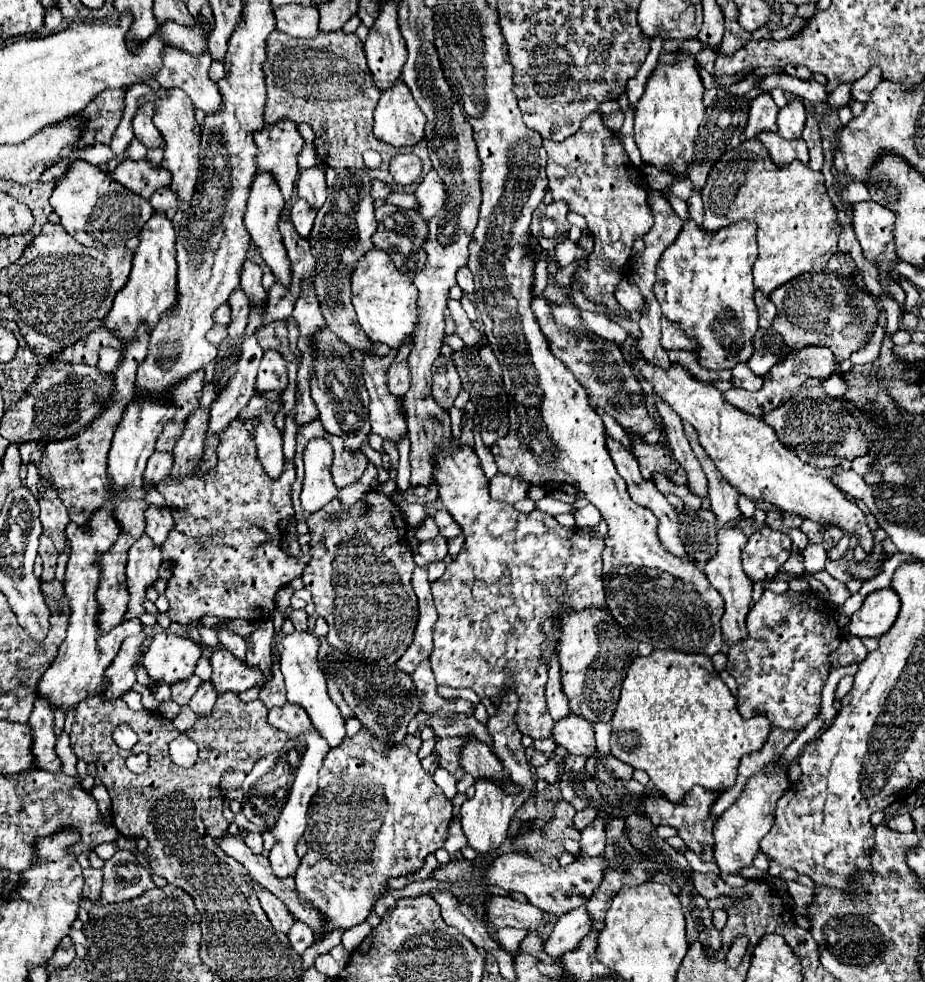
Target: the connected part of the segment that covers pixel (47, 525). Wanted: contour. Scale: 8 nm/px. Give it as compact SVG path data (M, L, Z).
M44 483L38 505L40 505L40 521L44 527L44 535L54 541L58 551L64 551L64 547L68 543L64 529L70 523L70 513L64 507L64 503L60 501L54 487L50 487L50 483Z

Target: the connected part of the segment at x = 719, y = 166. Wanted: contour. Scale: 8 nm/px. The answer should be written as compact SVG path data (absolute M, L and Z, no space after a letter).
M744 141L740 147L726 151L712 167L700 195L706 211L704 229L708 231L722 229L740 219L758 223L754 281L764 295L770 295L778 285L796 275L812 269L814 273L824 271L828 259L838 251L842 225L820 171L812 171L802 161L792 161L792 165L782 169L768 155L760 157L758 151L758 141Z

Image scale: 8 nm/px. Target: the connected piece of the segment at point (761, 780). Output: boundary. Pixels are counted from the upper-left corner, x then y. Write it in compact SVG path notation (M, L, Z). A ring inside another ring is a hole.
M768 765L748 781L746 789L736 799L736 803L718 817L714 825L714 859L718 863L720 873L738 875L744 867L752 863L752 859L760 851L762 837L772 827L776 801L784 795L788 785L790 783L786 781L784 771L780 771L776 765Z

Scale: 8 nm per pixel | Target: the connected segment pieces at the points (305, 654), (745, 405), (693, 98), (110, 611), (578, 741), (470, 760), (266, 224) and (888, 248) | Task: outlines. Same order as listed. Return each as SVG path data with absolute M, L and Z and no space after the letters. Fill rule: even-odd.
M288 633L282 637L282 653L280 653L280 671L284 675L286 681L286 695L290 703L298 703L300 707L306 709L312 725L320 731L320 735L328 741L330 747L340 745L340 741L346 735L344 729L344 719L338 711L338 707L334 705L334 701L328 695L328 687L326 687L326 677L318 665L318 637L312 633Z
M806 345L802 349L790 349L788 355L776 363L766 375L764 375L764 385L760 391L754 393L746 393L740 387L732 387L724 393L724 399L732 405L736 405L738 409L746 409L748 413L756 413L762 415L764 411L772 411L778 405L782 405L784 399L790 397L790 393L798 387L802 387L808 379L828 379L836 369L836 359L832 355L832 351L828 347L818 347L818 345Z
M678 55L678 59L680 63L676 67L664 65L650 75L646 91L636 103L634 137L644 163L682 179L686 177L688 165L694 161L694 141L698 137L698 127L704 119L706 107L702 101L704 85L694 67L694 57Z
M124 531L120 535L120 541L112 547L112 553L104 555L102 563L102 577L100 577L100 627L104 631L112 629L112 625L118 625L128 611L130 593L126 585L126 561L128 561L128 549L132 547L136 539Z
M566 715L554 723L552 737L556 745L562 745L572 755L590 757L596 751L594 743L594 725L580 715Z
M466 735L464 737L464 747L460 751L460 767L470 773L472 777L490 777L496 779L504 785L506 793L520 793L518 787L514 787L502 771L500 761L492 755L492 751L488 749L488 745L484 745L482 741L478 741L474 735Z
M268 171L256 173L254 181L252 181L252 187L250 187L250 195L248 195L244 225L246 225L254 245L262 253L264 261L268 263L272 273L276 275L276 281L282 283L282 285L288 285L288 281L290 281L290 261L286 257L286 249L282 245L282 237L280 237L280 231L278 231L278 221L282 217L284 205L286 205L286 201L284 201L284 197L280 193L280 187L278 187L274 175L268 173Z
M864 201L854 205L852 223L854 223L856 239L860 241L864 257L870 263L898 261L894 233L892 233L894 221L896 221L896 213L884 209L884 205L878 205L874 201Z

